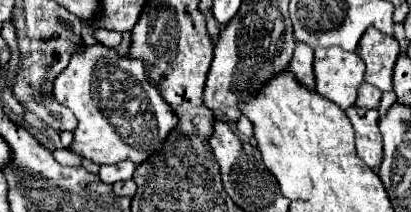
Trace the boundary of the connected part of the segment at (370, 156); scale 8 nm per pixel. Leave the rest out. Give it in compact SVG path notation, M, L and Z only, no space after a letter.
M351 106L347 110L347 116L355 128L355 144L357 144L357 156L369 166L377 168L383 162L383 140L381 132L377 128L379 112L367 110L359 106Z

